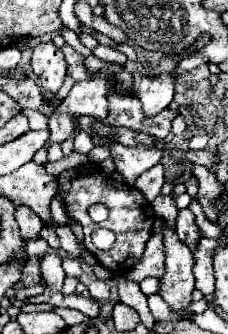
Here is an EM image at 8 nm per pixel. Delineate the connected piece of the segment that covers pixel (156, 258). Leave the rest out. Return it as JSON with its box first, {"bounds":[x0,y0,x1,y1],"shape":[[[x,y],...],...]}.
{"bounds":[125,218,165,284],"shape":[[[157,218],[155,228],[153,228],[153,236],[147,242],[141,262],[135,268],[131,268],[125,274],[125,278],[139,284],[147,276],[161,278],[163,274],[165,274],[165,250],[163,250],[163,236],[161,236],[161,218]]]}

